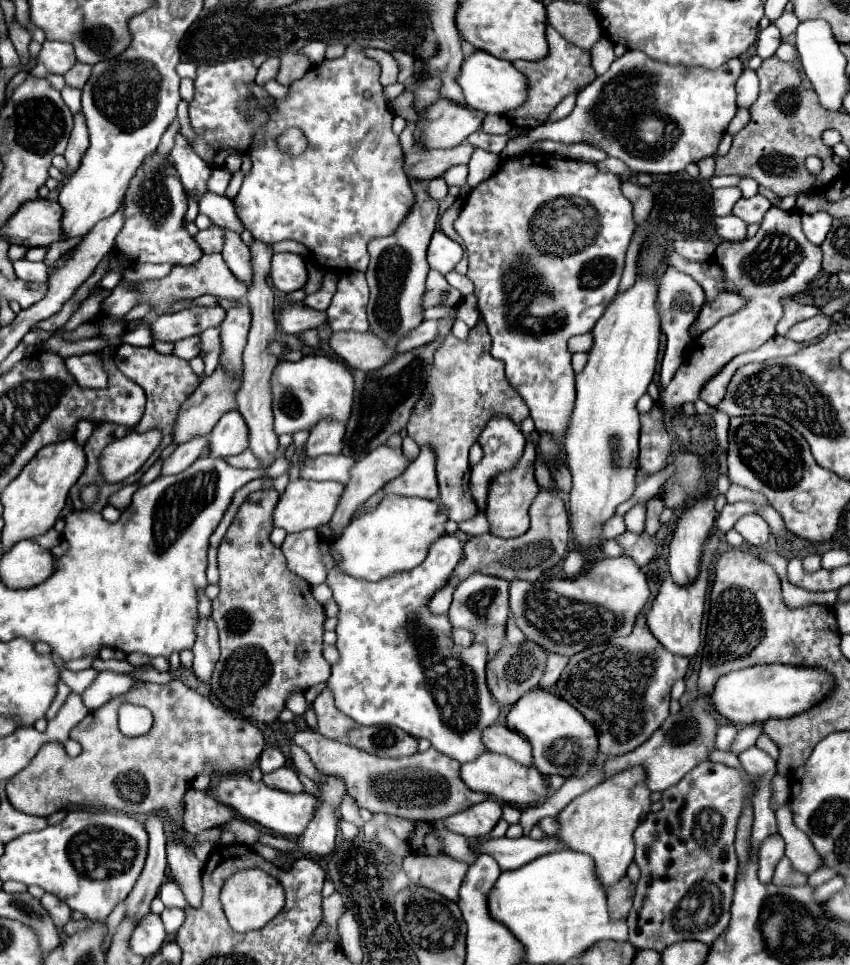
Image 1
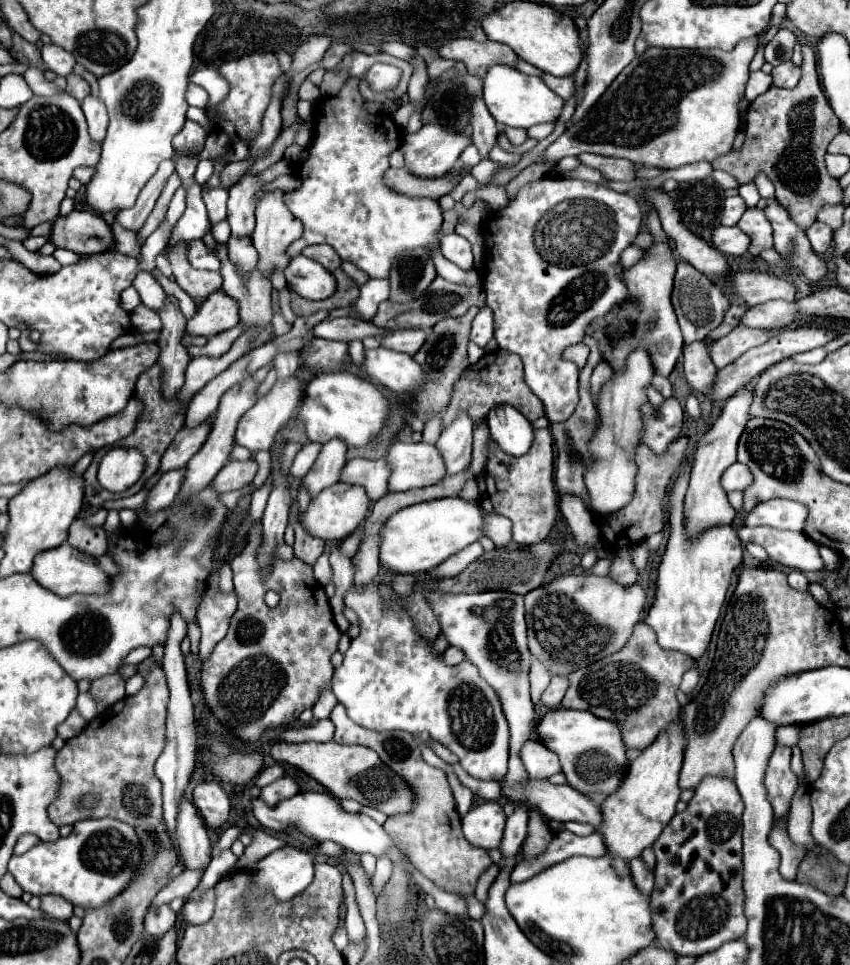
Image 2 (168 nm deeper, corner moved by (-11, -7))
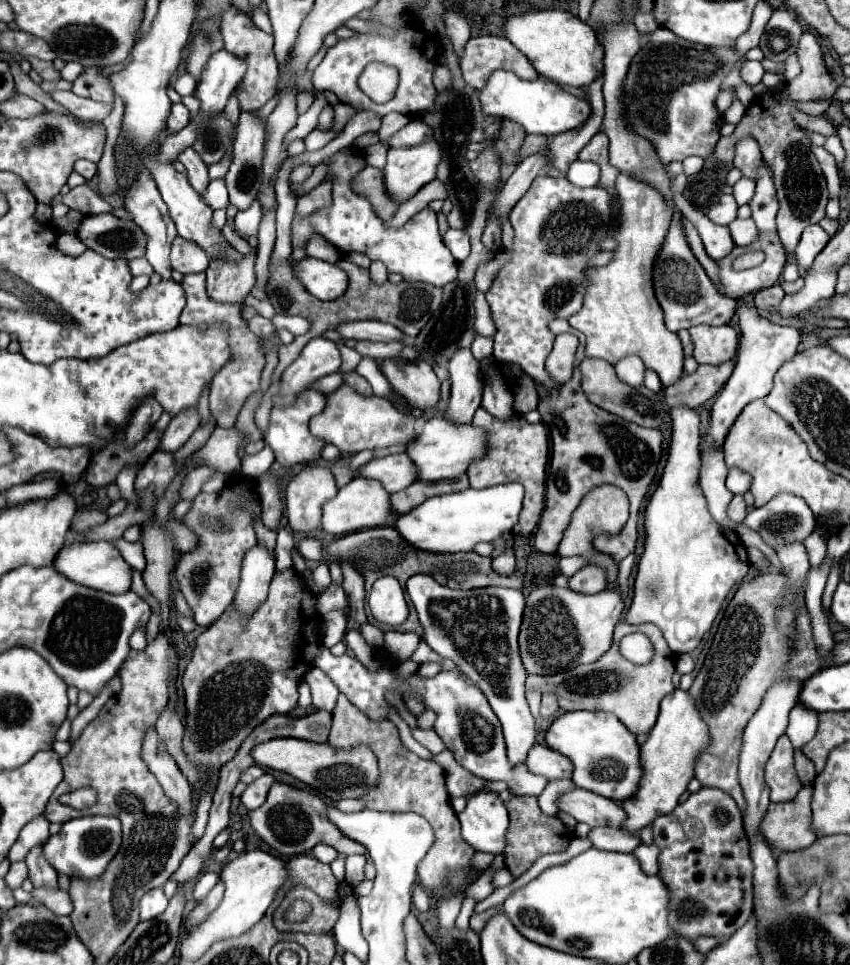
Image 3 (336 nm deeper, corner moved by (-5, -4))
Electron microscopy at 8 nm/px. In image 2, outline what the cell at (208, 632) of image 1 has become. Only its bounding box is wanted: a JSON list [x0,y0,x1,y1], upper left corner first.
[197,591,237,661]

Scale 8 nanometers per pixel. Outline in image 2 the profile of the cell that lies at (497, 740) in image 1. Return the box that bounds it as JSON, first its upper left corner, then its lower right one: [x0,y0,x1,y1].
[519,741,559,779]

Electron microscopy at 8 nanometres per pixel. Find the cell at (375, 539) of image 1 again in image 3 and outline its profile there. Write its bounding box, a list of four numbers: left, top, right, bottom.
[395,482,523,552]

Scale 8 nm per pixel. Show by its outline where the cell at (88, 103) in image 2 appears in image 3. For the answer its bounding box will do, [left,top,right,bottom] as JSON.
[71,68,113,102]

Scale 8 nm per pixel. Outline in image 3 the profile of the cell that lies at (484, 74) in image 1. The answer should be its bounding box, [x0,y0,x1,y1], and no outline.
[479,70,591,136]

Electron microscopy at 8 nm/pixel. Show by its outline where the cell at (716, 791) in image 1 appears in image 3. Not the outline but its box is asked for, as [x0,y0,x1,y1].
[653,788,753,940]

